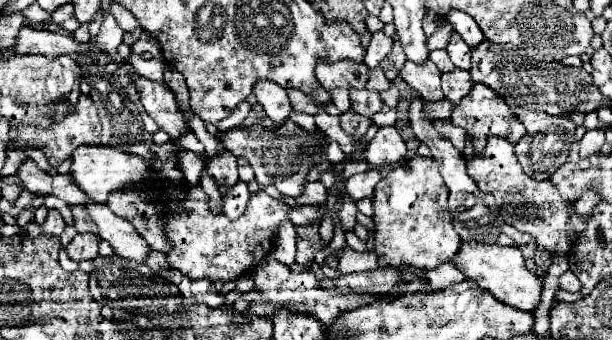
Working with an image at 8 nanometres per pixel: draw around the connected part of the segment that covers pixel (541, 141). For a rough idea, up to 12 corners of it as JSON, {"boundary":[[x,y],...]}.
{"boundary":[[513,110],[527,134],[515,144],[523,170],[549,178],[575,138],[569,118]]}

